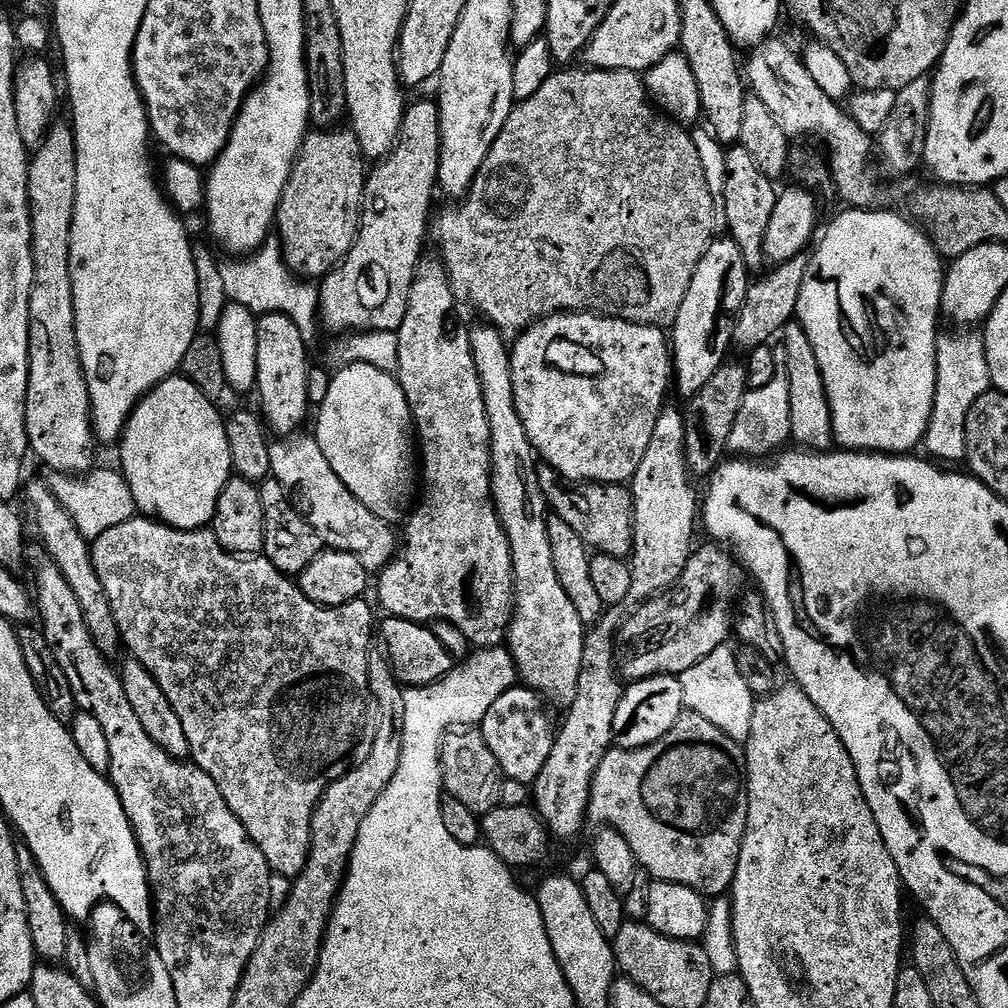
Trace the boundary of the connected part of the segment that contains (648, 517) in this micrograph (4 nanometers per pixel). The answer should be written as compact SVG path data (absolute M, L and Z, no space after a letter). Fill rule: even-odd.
M666 406L654 422L654 434L646 455L630 481L634 526L632 527L632 555L630 594L623 607L635 610L654 596L661 595L680 581L694 551L698 532L698 492L692 489L693 477L686 466L686 422L681 409Z

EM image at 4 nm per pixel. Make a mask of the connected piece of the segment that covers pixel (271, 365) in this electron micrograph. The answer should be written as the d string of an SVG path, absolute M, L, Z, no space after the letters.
M277 312L257 319L257 380L255 391L260 392L260 408L267 427L280 438L301 431L300 423L308 416L308 361L309 341L302 338L302 330Z

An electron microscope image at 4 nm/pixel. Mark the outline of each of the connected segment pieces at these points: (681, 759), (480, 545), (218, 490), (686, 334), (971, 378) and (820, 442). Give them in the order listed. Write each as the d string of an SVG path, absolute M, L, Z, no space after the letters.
M685 710L681 712L675 726L666 734L662 734L662 738L658 738L658 742L641 748L618 748L615 746L609 748L594 774L592 797L588 803L588 820L592 822L597 820L597 825L616 828L618 834L622 834L622 838L626 838L626 842L630 842L630 850L634 850L637 865L643 871L645 868L652 880L665 880L682 886L690 886L690 890L700 893L705 898L723 897L734 882L734 874L738 870L738 858L742 850L742 838L746 834L746 826L748 825L748 781L746 779L745 749L738 742L734 742L734 738L722 734L722 730L718 730L718 726L714 726L714 722L706 722L706 718L702 718L697 712Z
M428 258L421 259L420 265L418 265L416 268L416 277L412 283L412 289L408 295L406 318L402 318L402 326L400 327L399 332L396 333L396 337L398 338L398 366L400 367L398 379L400 381L400 385L402 386L402 390L406 394L406 402L412 411L412 422L416 430L416 439L418 441L418 460L422 465L422 495L419 497L418 503L415 505L415 507L411 509L410 515L407 517L406 523L403 525L403 528L405 527L404 536L402 532L402 543L398 548L398 558L393 558L393 560L390 561L386 567L380 569L378 573L378 579L380 579L380 581L378 581L377 584L375 581L374 592L376 588L377 594L380 595L380 604L385 608L385 613L387 613L388 616L406 618L407 620L413 620L415 624L422 624L425 626L431 625L433 620L445 620L454 626L458 626L458 630L462 630L462 634L466 639L468 639L469 645L475 646L476 648L495 648L505 643L506 633L512 622L512 614L514 611L514 605L516 603L516 583L512 577L512 555L510 554L510 542L506 538L506 530L498 518L496 507L492 501L492 451L490 450L490 422L486 418L486 402L482 398L482 382L478 378L478 370L474 366L474 354L472 353L472 333L467 327L464 329L463 326L460 325L459 318L455 316L456 307L458 307L458 301L456 295L454 294L454 290L452 289L452 283L448 277L448 272L444 268L443 260L439 258L433 258L433 260L428 260Z
M170 376L140 399L139 406L128 417L124 435L118 441L119 448L118 468L130 486L130 494L134 494L137 513L187 532L204 530L211 525L218 498L234 476L230 442L226 438L226 420L221 409L215 408L210 398L206 398L206 394L202 394L187 376Z
M731 238L713 239L712 245L702 254L702 262L698 262L698 270L694 270L694 278L690 282L690 290L686 290L686 298L678 310L676 323L670 328L670 355L674 369L674 388L684 395L684 398L691 398L718 374L718 370L729 359L728 347L733 347L734 326L738 314L744 305L744 299L748 293L750 283L750 270L742 258L742 250Z
M960 330L957 336L936 337L936 393L934 394L934 410L928 423L928 429L924 435L923 447L928 448L927 455L940 460L960 460L966 457L966 418L970 414L970 406L974 401L986 394L992 388L990 378L990 366L986 362L986 346L984 345L983 335L974 333L972 330Z
M799 322L786 325L782 333L782 343L787 351L786 374L790 384L791 443L804 450L831 449L834 444L832 415L826 386L822 382L822 370L818 370L814 346L810 346L810 338L806 338L806 330Z

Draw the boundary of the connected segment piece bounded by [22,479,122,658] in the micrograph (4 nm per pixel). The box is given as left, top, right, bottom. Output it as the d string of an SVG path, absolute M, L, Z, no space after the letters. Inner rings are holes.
M43 479L34 481L29 488L27 485L23 489L22 500L28 503L28 508L32 511L32 524L40 535L39 543L50 554L58 570L62 570L66 582L70 582L70 587L78 598L78 607L82 610L82 618L86 618L86 630L90 630L94 646L98 646L103 656L115 658L122 652L120 631L114 618L114 610L110 606L110 598L106 598L106 586L102 586L102 578L98 578L98 570L94 570L89 540L78 534L78 526L74 526L70 514L62 510L58 498L54 498L54 494Z

